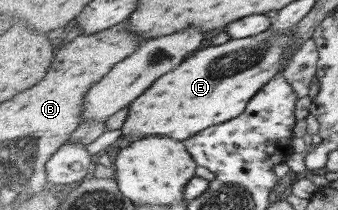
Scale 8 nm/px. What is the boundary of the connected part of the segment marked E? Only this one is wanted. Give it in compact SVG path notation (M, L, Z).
M272 26L263 33L251 36L245 39L230 39L222 46L210 46L200 52L196 52L180 70L172 70L172 74L166 74L148 90L148 94L142 94L132 102L130 114L127 115L124 126L121 129L121 136L128 142L138 142L144 140L146 136L152 134L162 134L172 140L186 141L200 132L211 129L211 126L224 124L238 118L248 106L248 103L254 98L260 90L264 88L273 78L279 76L287 68L289 63L289 44L295 38L294 27L290 27L281 34Z

